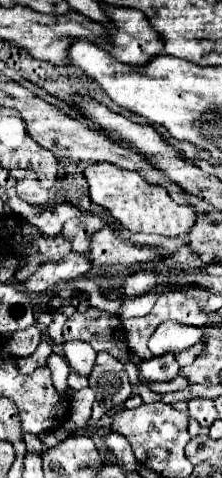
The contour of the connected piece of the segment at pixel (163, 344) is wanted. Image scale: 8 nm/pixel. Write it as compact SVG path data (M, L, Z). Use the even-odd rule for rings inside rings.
M164 321L152 333L148 347L154 357L160 357L166 353L176 353L176 351L188 349L188 347L200 343L202 337L204 337L202 327L182 325L178 321Z

